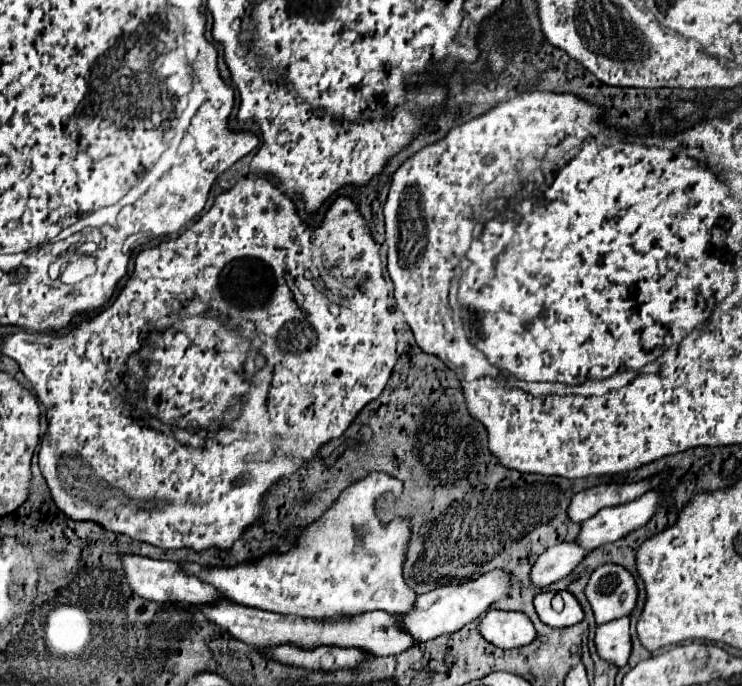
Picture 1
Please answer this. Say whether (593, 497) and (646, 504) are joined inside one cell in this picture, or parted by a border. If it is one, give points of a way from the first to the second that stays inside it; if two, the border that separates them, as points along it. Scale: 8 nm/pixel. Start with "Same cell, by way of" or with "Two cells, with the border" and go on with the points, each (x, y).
Two cells, with the border (580, 524), (588, 521), (604, 508), (627, 504), (650, 490), (658, 489)

